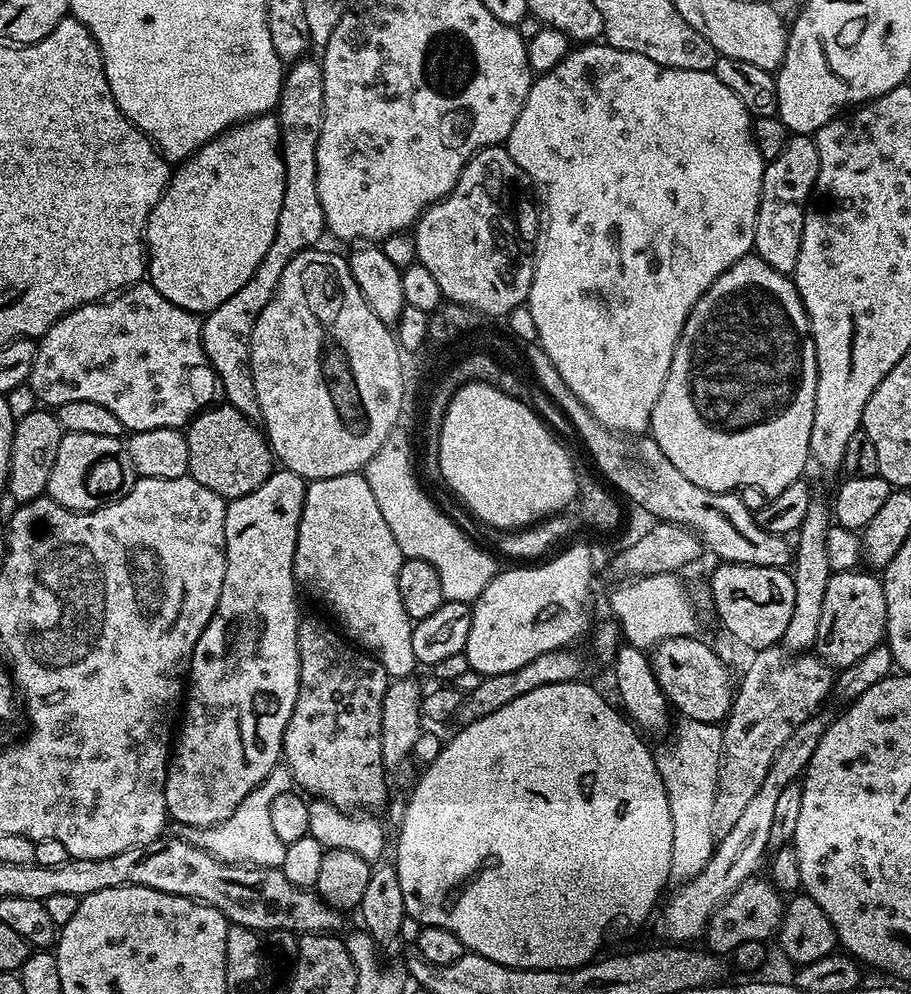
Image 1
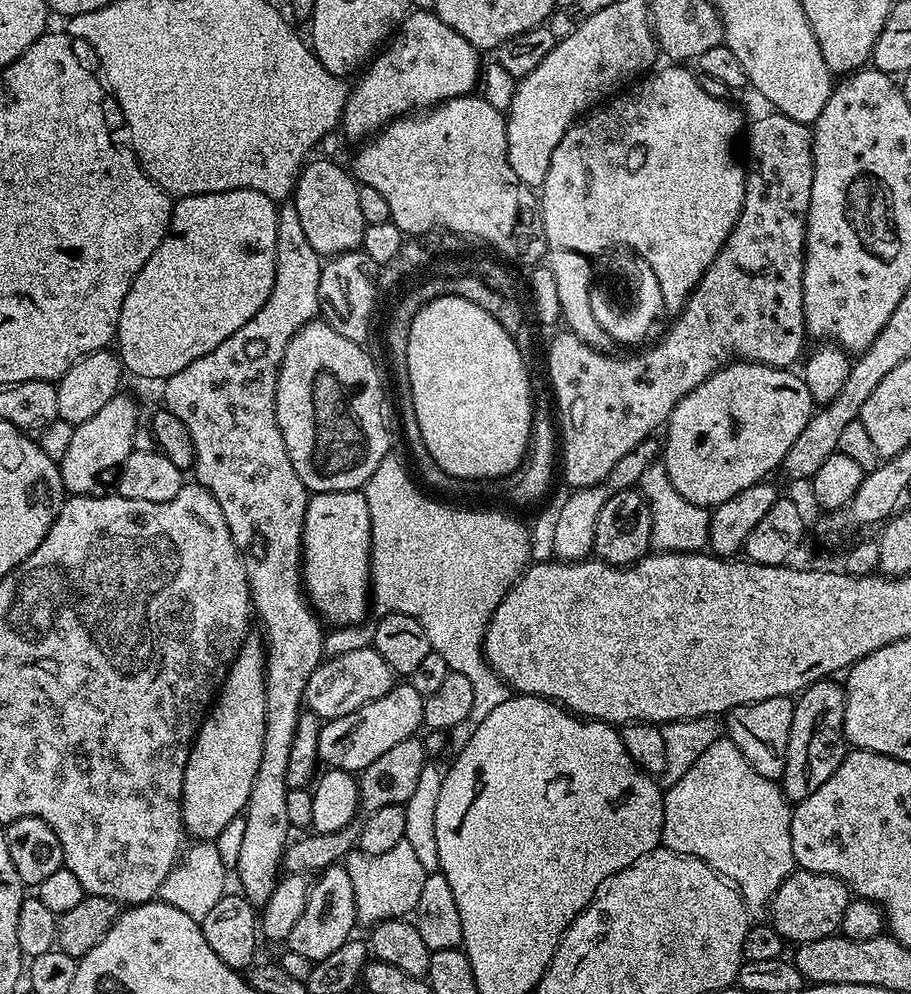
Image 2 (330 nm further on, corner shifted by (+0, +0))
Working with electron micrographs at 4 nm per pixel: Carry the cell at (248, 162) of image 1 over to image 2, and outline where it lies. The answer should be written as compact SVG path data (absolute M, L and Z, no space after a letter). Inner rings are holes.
M230 190L197 196L181 196L173 203L168 234L154 254L138 270L116 327L115 347L120 363L129 373L144 380L169 380L194 358L210 354L214 346L226 342L234 330L242 330L270 298L276 273L278 204L258 190Z

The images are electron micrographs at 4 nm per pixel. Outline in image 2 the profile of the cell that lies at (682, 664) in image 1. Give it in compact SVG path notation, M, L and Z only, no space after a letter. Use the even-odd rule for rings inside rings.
M787 696L766 698L746 706L731 708L726 714L726 736L742 750L742 758L767 780L779 781L786 770L786 746L790 742L790 722L794 718L793 701Z

